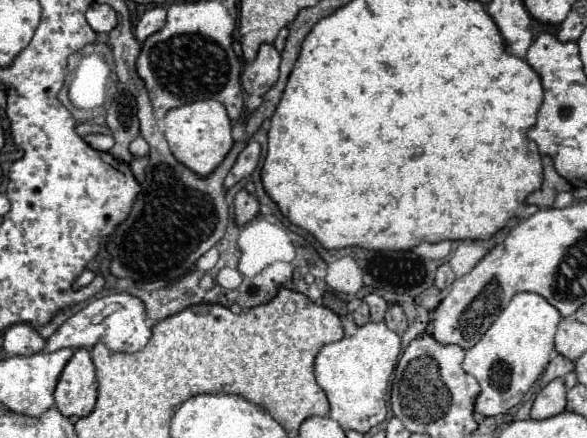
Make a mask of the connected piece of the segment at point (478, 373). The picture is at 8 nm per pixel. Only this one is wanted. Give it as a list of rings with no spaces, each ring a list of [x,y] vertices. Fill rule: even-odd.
[[[516,293],[508,307],[496,317],[490,329],[482,339],[466,351],[464,371],[474,375],[482,387],[482,393],[476,399],[476,413],[480,415],[500,415],[508,413],[518,405],[524,393],[534,385],[542,375],[550,353],[554,347],[554,333],[560,323],[560,313],[538,293]],[[496,379],[496,385],[494,385]]]

